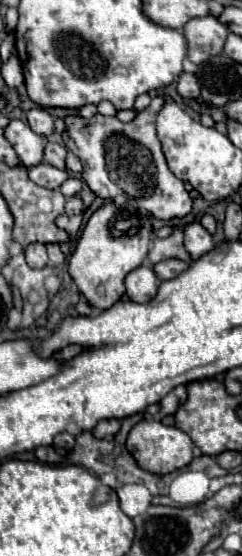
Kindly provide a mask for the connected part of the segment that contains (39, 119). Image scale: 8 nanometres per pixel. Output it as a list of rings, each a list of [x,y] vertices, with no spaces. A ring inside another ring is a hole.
[[[34,107],[34,109],[30,109],[26,113],[26,117],[28,117],[28,125],[32,127],[32,131],[36,131],[36,133],[40,133],[44,137],[54,133],[54,121],[52,121],[52,117],[50,117],[50,113],[46,109]]]

